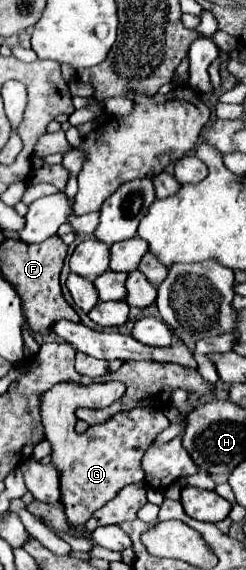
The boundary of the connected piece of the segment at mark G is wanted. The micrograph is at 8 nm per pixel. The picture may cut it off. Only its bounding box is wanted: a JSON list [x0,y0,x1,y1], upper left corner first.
[39,382,169,528]

